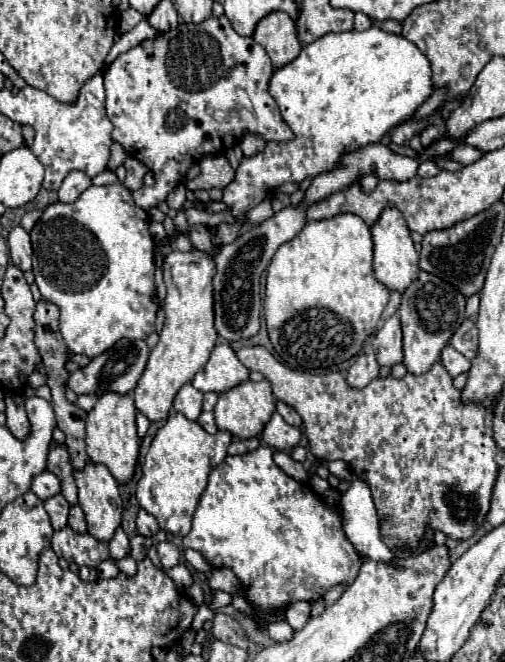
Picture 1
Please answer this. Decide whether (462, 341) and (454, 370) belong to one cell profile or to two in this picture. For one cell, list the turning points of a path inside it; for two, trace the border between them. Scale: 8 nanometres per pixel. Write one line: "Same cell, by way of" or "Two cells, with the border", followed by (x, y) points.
Two cells, with the border (448, 345), (451, 345), (457, 352), (460, 352), (471, 361)

